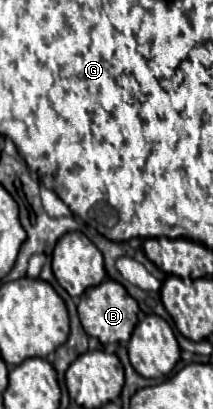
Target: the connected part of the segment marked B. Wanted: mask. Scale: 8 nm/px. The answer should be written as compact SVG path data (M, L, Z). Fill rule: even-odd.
M104 280L98 286L92 286L86 290L86 294L80 296L78 302L78 316L80 322L86 330L88 336L98 338L102 344L114 344L114 342L128 342L130 334L136 326L136 314L138 314L138 304L136 300L126 292L126 288L114 280Z

